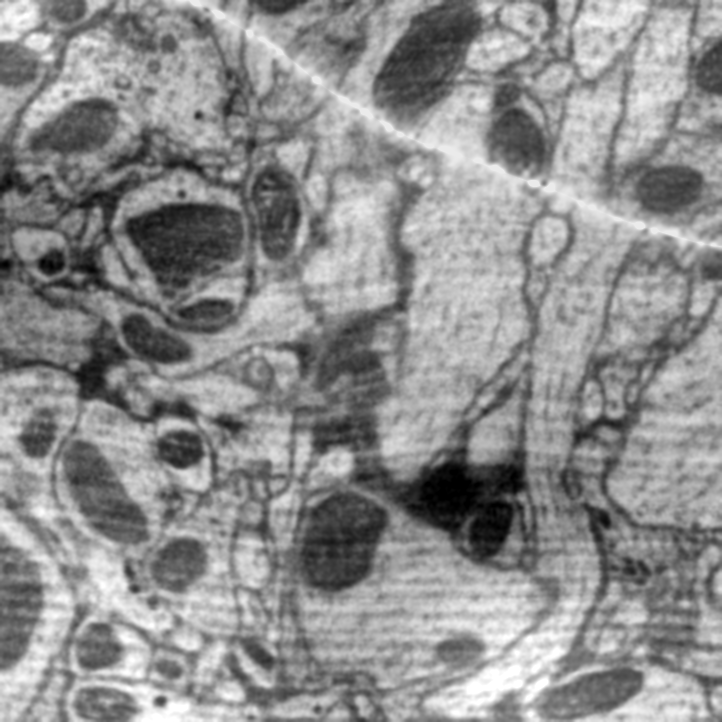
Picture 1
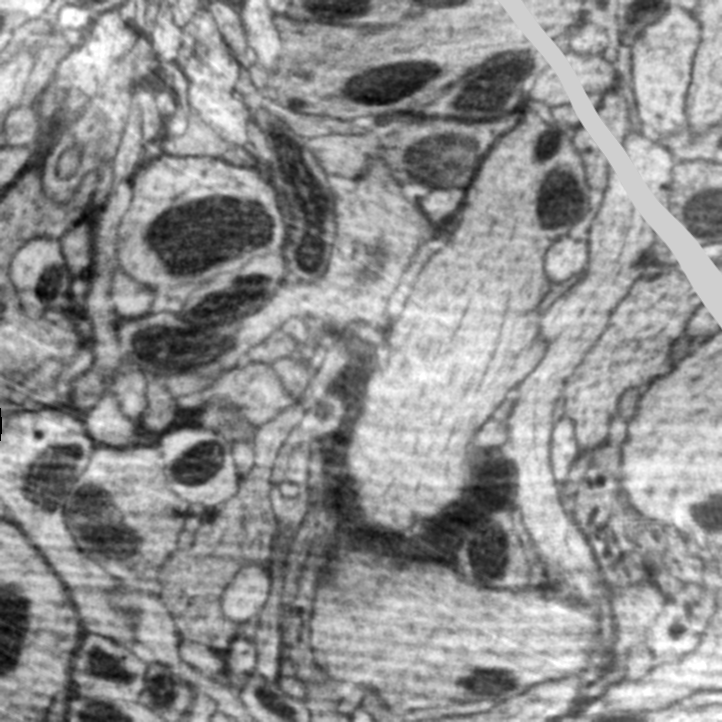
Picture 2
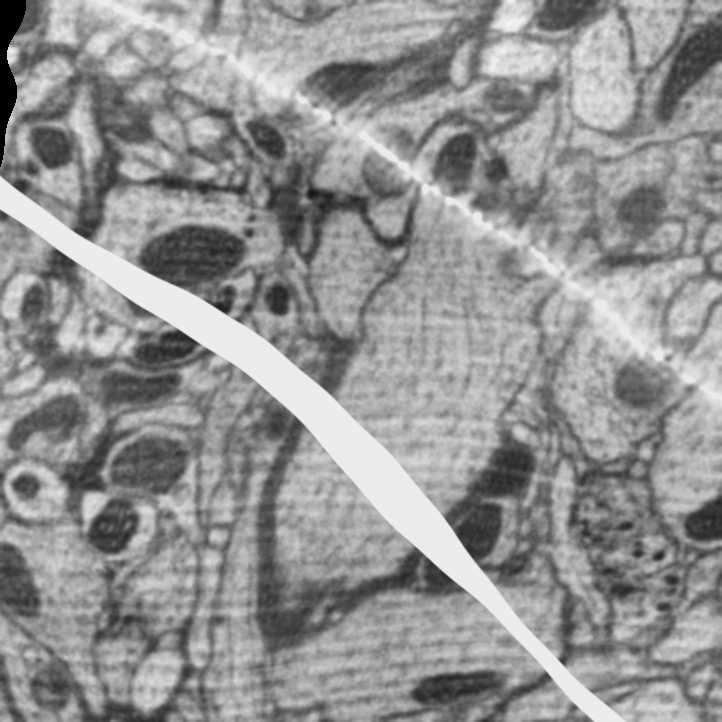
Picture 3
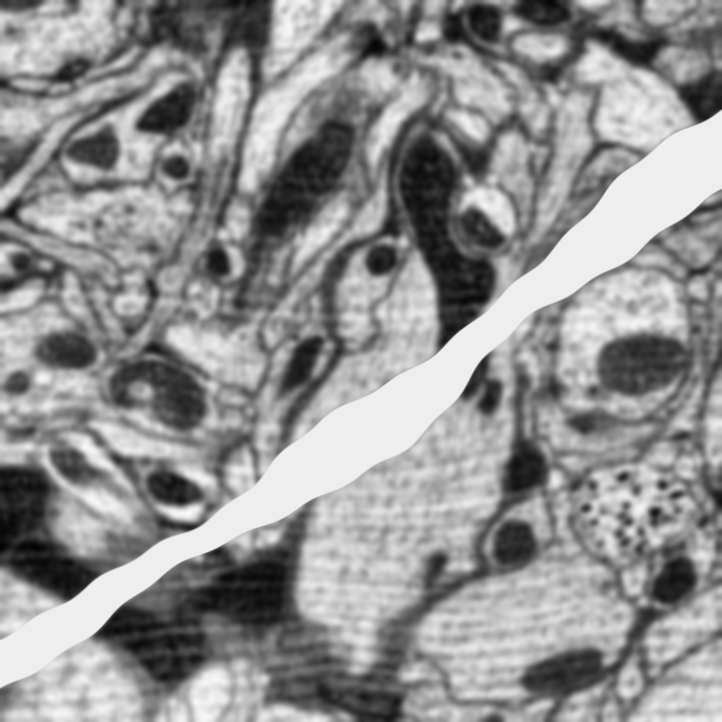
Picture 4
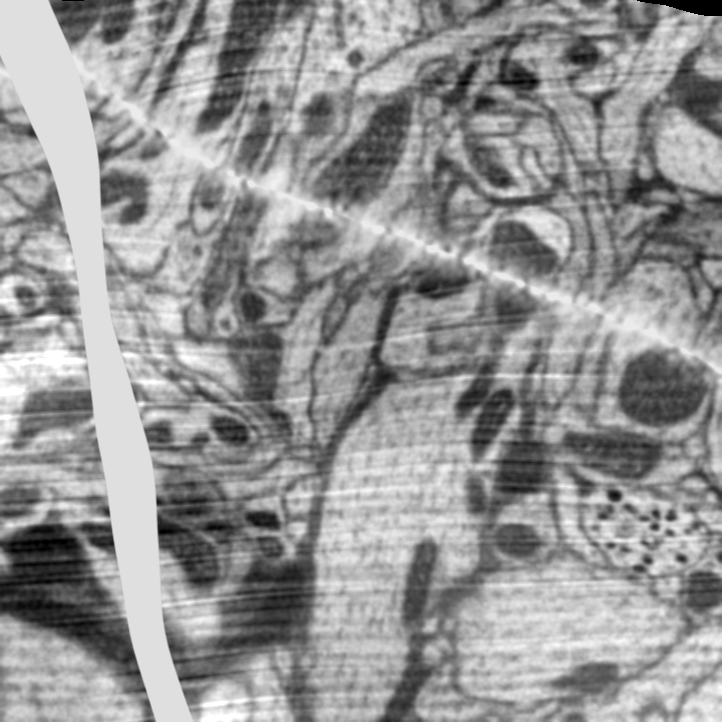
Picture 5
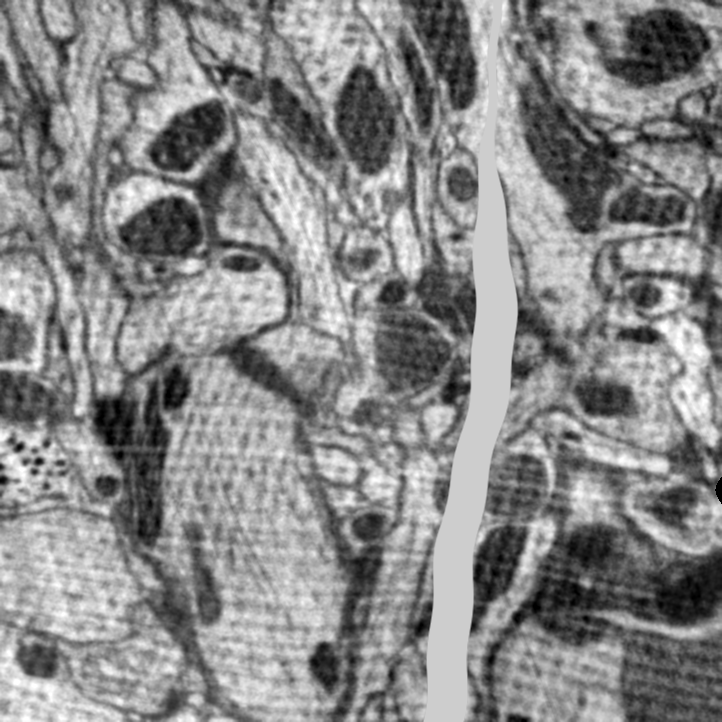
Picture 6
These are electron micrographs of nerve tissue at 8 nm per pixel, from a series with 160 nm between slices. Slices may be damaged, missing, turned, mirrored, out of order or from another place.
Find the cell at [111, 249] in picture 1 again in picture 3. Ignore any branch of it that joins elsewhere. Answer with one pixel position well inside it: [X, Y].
[104, 338]

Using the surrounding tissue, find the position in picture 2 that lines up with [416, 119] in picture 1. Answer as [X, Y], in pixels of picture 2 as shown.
[477, 154]

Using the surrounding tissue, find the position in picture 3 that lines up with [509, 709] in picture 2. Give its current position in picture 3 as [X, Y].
[435, 719]

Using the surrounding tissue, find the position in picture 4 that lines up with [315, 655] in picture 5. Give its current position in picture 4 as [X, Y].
[290, 646]

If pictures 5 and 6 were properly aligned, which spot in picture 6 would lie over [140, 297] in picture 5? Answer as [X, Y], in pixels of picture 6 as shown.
[555, 301]

